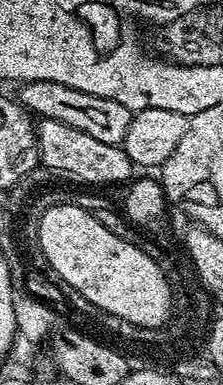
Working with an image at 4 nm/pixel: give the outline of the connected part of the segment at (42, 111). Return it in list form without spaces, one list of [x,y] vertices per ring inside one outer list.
[[[29,82],[19,84],[18,103],[22,104],[32,117],[39,120],[65,122],[65,126],[73,126],[73,130],[81,130],[98,138],[101,142],[122,145],[125,134],[129,134],[129,122],[132,113],[121,102],[113,102],[109,98],[97,98],[97,94],[85,94],[85,90],[73,90],[73,86],[61,86],[61,82]]]

